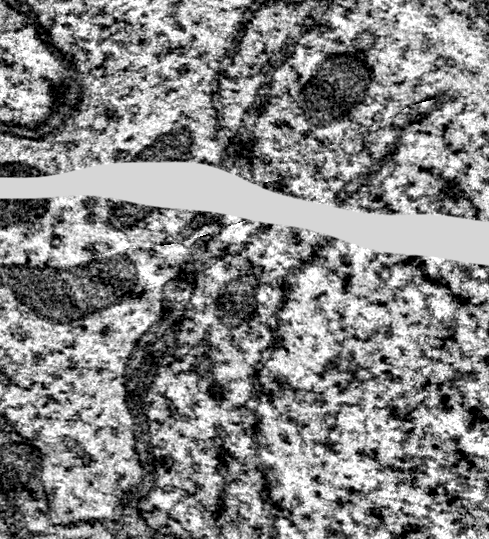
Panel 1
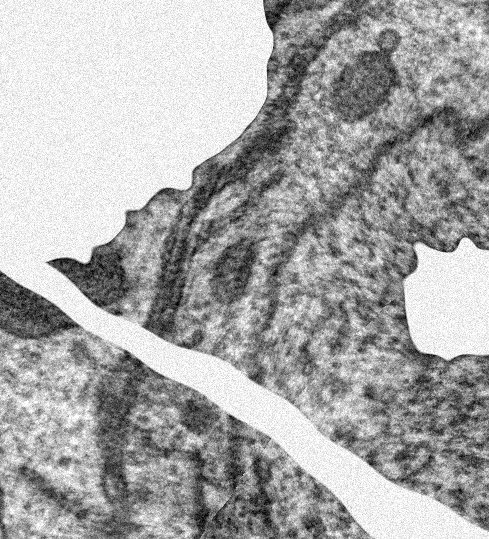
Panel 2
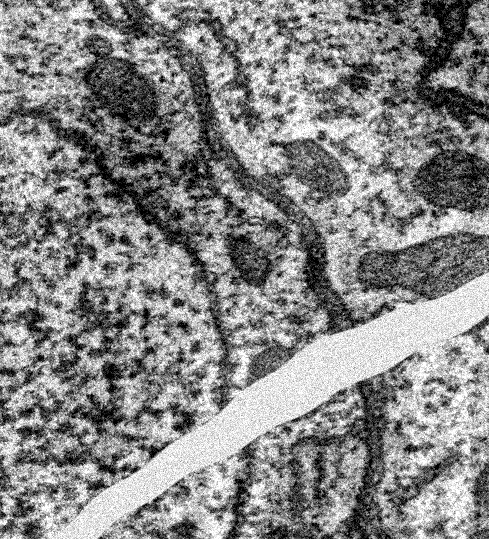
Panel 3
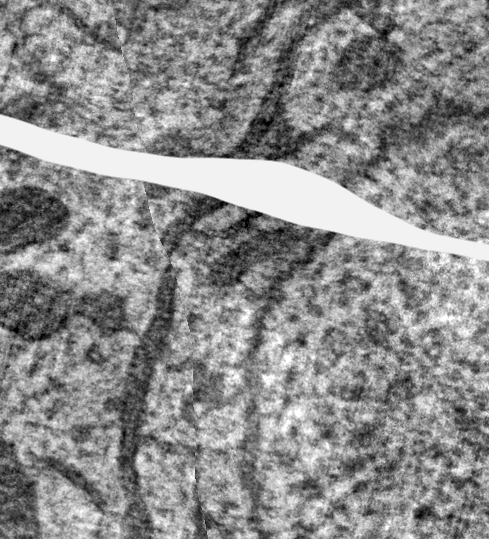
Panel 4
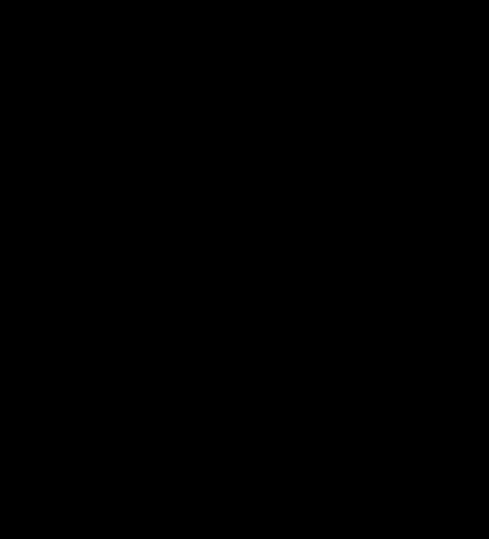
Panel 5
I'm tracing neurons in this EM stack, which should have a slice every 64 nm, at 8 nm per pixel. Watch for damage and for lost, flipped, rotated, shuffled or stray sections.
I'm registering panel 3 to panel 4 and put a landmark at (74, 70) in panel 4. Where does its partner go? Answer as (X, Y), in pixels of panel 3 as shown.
(410, 52)

